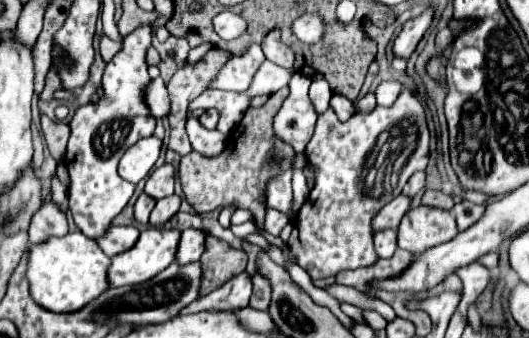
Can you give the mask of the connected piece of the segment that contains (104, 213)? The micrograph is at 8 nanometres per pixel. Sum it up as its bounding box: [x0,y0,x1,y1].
[65,25,155,239]

